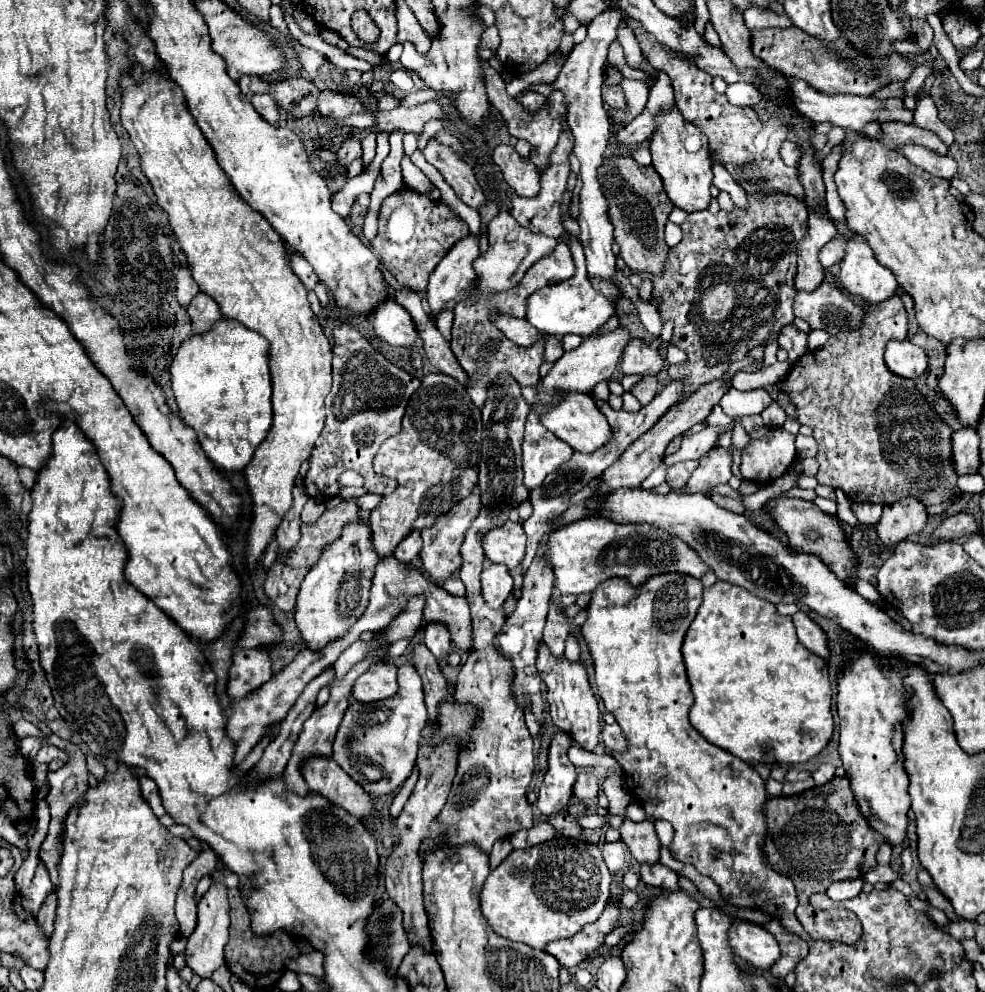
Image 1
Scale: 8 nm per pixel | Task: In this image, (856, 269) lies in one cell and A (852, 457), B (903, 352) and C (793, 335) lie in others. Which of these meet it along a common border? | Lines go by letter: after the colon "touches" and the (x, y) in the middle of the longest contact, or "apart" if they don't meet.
A: touches (882, 301)
B: apart
C: apart

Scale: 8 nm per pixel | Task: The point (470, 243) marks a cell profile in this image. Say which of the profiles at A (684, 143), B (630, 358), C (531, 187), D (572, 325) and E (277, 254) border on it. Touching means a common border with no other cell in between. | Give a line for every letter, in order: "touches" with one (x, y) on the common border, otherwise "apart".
A: apart
B: apart
C: apart
D: apart
E: apart

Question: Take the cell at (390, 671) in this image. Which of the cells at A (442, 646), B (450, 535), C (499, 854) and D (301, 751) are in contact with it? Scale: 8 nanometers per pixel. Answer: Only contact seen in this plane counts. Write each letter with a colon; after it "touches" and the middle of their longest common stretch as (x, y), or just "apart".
A: apart
B: apart
C: apart
D: touches (361, 674)

